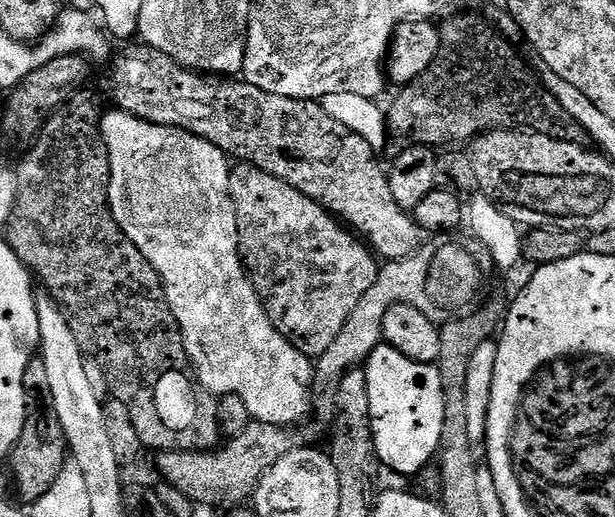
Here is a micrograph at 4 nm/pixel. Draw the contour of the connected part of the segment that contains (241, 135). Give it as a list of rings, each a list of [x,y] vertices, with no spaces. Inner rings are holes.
[[[148,46],[136,47],[112,57],[114,60],[113,69],[109,72],[109,88],[117,103],[114,105],[120,111],[152,124],[190,132],[193,136],[211,142],[211,146],[234,161],[250,164],[260,172],[287,182],[287,186],[299,190],[320,204],[326,212],[344,221],[382,261],[402,260],[418,247],[419,229],[412,215],[398,207],[391,198],[386,173],[383,168],[381,172],[380,166],[373,161],[374,149],[363,138],[335,122],[335,118],[328,116],[320,103],[264,92],[237,78],[214,78],[209,74],[191,72],[159,50]]]

